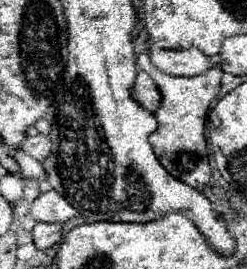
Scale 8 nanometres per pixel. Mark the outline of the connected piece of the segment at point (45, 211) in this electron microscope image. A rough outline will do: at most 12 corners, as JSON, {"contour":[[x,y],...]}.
{"contour":[[55,191],[31,205],[35,221],[69,221],[75,209]]}

